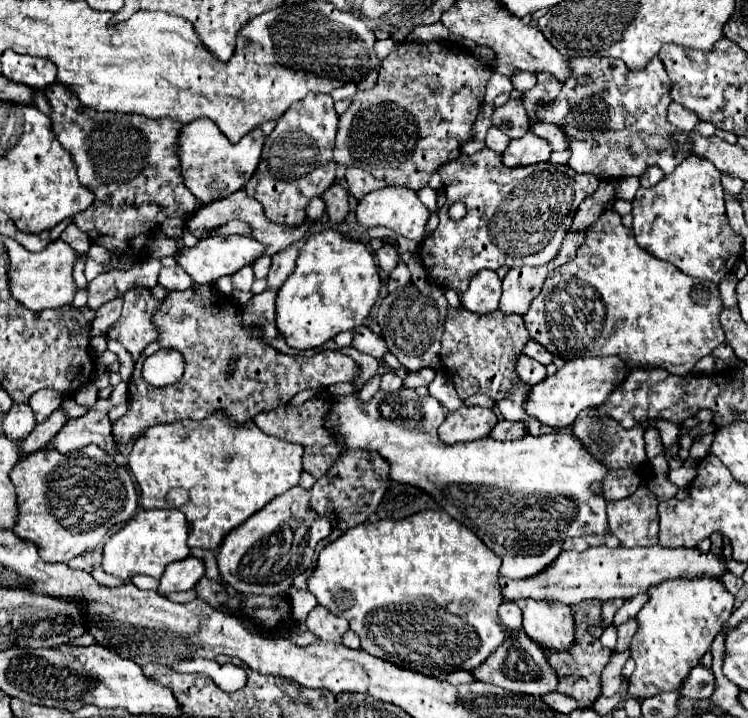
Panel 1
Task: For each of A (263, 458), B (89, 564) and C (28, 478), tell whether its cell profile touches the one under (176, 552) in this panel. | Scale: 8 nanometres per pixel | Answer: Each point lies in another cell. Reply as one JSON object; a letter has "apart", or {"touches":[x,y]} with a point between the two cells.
{"A":{"touches":[176,510]},"B":{"touches":[102,567]},"C":{"touches":[133,516]}}

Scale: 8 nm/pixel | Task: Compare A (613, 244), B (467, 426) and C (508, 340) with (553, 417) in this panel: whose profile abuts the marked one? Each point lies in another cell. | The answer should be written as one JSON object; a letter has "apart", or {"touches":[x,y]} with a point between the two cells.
{"A":{"touches":[602,356]},"B":"apart","C":{"touches":[530,415]}}

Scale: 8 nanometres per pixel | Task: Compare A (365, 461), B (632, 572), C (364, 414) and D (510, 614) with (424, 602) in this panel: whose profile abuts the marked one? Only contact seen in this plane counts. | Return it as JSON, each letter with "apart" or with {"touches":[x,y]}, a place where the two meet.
{"A":{"touches":[355,526]},"B":{"touches":[499,589]},"C":{"touches":[475,535]},"D":{"touches":[500,617]}}

